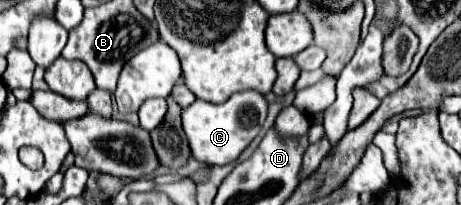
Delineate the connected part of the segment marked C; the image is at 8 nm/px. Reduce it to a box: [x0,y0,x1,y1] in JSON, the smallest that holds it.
[181,90,267,164]

